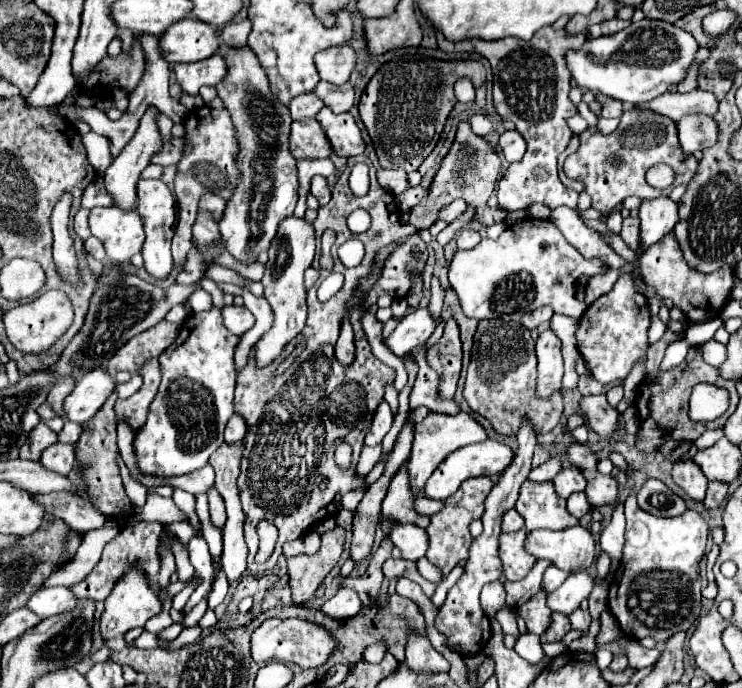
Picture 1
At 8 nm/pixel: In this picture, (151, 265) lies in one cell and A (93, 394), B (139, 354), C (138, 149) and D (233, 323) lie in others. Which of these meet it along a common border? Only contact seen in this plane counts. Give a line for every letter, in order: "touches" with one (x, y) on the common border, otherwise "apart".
A: apart
B: apart
C: touches (136, 193)
D: apart

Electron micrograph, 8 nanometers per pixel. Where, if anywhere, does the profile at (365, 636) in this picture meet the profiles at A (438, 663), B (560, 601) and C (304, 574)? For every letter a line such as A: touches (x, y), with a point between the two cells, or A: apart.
A: touches (406, 639)
B: apart
C: touches (300, 603)

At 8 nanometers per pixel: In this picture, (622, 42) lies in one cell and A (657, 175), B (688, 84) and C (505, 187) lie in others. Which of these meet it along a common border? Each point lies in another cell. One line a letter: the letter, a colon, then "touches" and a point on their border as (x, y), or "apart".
A: apart
B: touches (686, 75)
C: touches (566, 60)

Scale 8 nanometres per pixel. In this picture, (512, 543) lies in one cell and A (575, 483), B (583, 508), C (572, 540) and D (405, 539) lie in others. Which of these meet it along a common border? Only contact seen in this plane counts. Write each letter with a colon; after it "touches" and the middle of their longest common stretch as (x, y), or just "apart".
A: apart
B: apart
C: touches (525, 548)
D: apart

